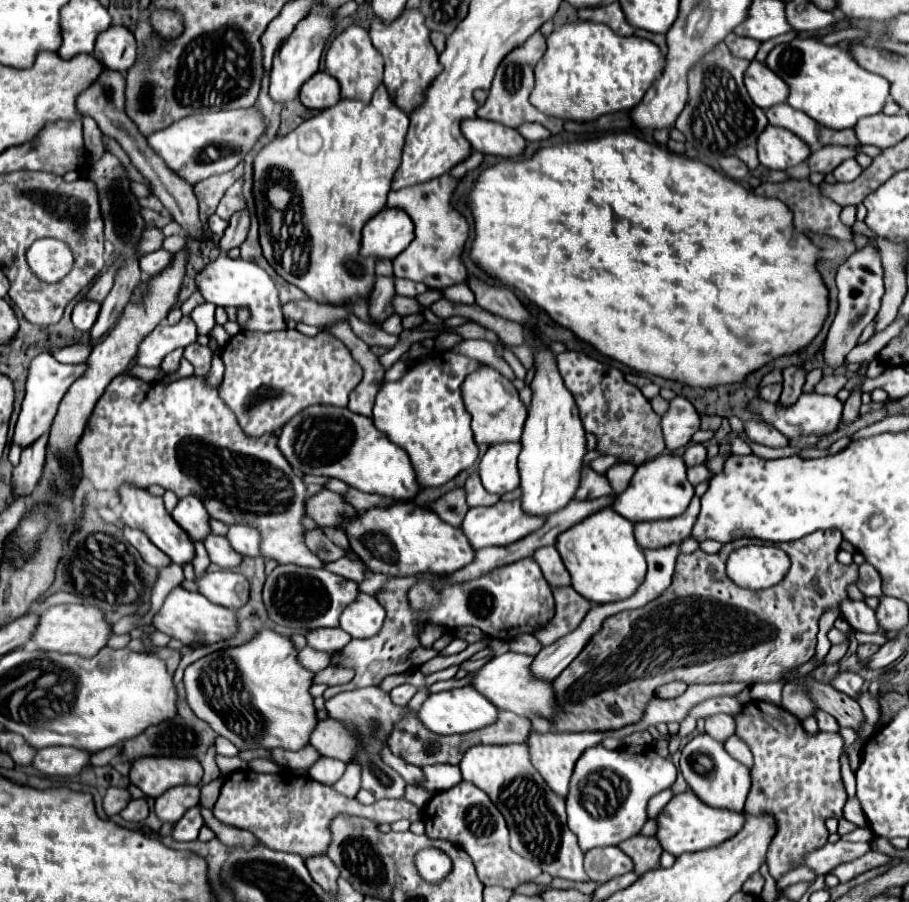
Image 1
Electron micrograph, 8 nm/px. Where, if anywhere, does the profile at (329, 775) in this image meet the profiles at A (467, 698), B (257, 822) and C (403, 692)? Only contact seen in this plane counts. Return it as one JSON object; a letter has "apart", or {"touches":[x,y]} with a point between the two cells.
{"A":"apart","B":{"touches":[319,781]},"C":"apart"}

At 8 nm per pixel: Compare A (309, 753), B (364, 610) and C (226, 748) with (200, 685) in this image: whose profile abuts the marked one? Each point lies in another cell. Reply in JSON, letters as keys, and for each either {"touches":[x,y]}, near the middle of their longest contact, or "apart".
{"A":{"touches":[289,749]},"B":"apart","C":{"touches":[230,742]}}

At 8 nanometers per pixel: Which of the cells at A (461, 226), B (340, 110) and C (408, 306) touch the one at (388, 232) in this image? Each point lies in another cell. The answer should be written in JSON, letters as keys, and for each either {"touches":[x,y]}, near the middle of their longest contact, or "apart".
{"A":{"touches":[413,227]},"B":{"touches":[361,236]},"C":"apart"}

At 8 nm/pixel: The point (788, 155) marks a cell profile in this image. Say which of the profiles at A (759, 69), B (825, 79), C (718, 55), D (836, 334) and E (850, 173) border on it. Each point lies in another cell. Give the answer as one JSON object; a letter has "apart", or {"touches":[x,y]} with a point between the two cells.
{"A":"apart","B":"apart","C":{"touches":[760,134]},"D":"apart","E":"apart"}

